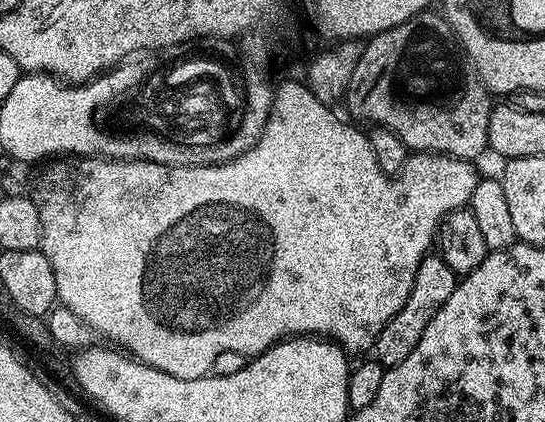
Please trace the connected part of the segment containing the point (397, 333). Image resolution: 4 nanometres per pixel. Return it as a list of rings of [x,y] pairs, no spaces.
[[[428,254],[421,266],[417,266],[417,278],[413,278],[413,290],[409,290],[405,306],[401,306],[401,310],[397,310],[397,314],[389,318],[389,322],[375,339],[373,356],[384,369],[405,362],[405,358],[413,354],[413,346],[417,346],[417,342],[421,342],[421,334],[425,334],[425,326],[429,326],[429,322],[433,322],[433,314],[437,314],[437,310],[441,310],[441,306],[449,302],[449,294],[453,294],[456,283],[455,272],[449,270],[449,266],[438,254]]]

